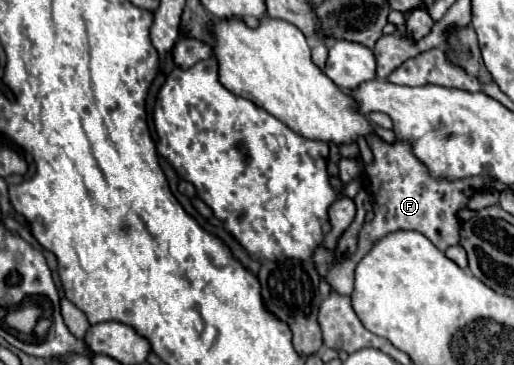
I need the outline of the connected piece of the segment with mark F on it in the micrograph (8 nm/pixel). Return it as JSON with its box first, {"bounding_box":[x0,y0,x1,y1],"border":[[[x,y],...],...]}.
{"bounding_box":[325,135,493,295],"border":[[[367,135],[367,145],[373,153],[373,163],[363,167],[363,175],[367,179],[367,191],[375,197],[373,201],[379,203],[379,213],[375,213],[371,223],[365,223],[359,233],[359,249],[353,257],[341,259],[333,265],[329,275],[325,277],[327,283],[339,291],[341,295],[351,295],[353,291],[353,269],[357,261],[369,251],[369,247],[385,237],[387,233],[399,229],[411,229],[423,233],[439,251],[445,251],[451,245],[459,243],[459,211],[467,207],[467,201],[473,193],[489,187],[493,181],[481,175],[469,179],[433,179],[425,163],[421,163],[415,153],[413,145],[403,139],[395,139],[393,143],[383,141],[377,135]]]}

